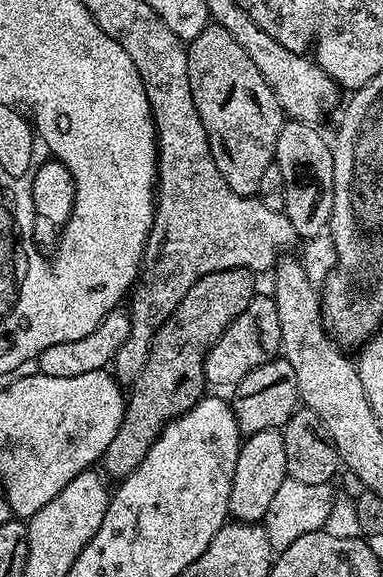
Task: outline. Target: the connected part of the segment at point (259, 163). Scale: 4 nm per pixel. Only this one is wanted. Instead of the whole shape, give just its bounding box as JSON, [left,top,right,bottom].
[186,22,284,196]

